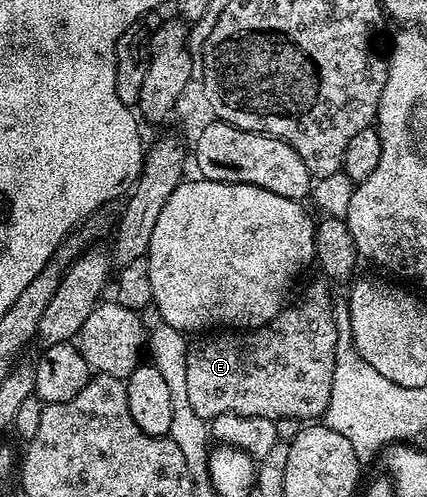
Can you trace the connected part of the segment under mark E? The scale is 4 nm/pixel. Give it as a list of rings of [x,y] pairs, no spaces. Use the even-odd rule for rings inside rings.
[[[320,281],[314,282],[305,291],[301,301],[285,304],[269,325],[247,331],[216,331],[196,339],[201,341],[193,340],[189,344],[186,391],[190,404],[202,420],[211,422],[212,418],[223,413],[258,415],[274,422],[283,417],[293,417],[302,423],[323,418],[330,403],[330,387],[334,387],[336,324],[332,314],[333,294],[328,294],[329,286]]]

